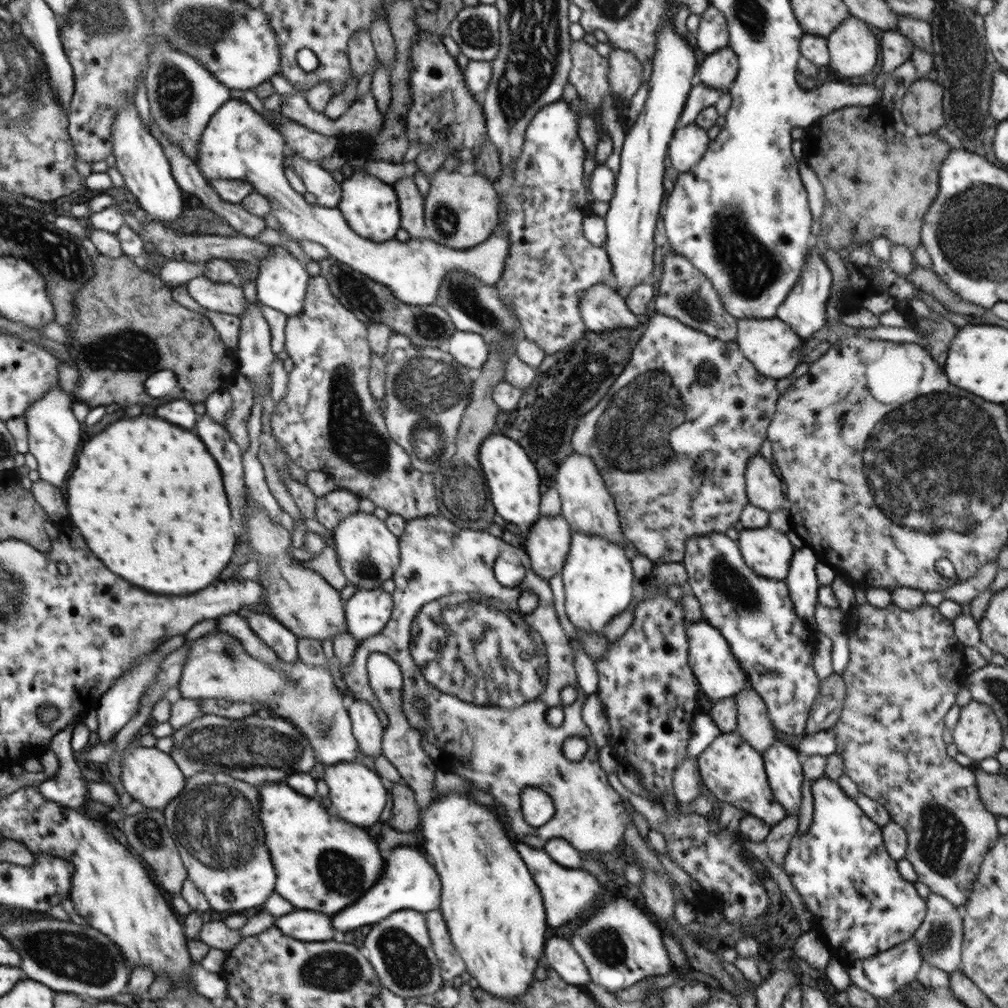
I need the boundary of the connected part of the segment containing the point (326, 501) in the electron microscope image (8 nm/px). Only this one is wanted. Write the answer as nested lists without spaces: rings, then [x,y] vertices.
[[[338,488],[321,498],[316,498],[316,520],[334,532],[338,523],[359,511],[359,504],[359,498],[353,493]]]

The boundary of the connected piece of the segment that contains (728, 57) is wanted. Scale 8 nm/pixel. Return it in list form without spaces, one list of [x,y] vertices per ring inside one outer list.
[[[730,47],[706,56],[700,64],[698,78],[708,88],[729,90],[738,72],[738,59]]]

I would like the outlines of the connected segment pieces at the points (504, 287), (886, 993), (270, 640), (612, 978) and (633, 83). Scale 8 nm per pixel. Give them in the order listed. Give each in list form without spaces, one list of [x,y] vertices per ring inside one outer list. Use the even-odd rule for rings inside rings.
[[[564,99],[553,102],[543,106],[536,112],[535,118],[532,118],[529,128],[526,129],[525,139],[521,155],[511,164],[511,166],[502,166],[501,175],[499,180],[494,184],[499,196],[499,224],[502,225],[505,231],[508,231],[509,238],[509,253],[504,261],[504,270],[500,280],[495,284],[497,296],[514,312],[517,320],[521,324],[523,336],[538,344],[544,350],[545,354],[554,354],[564,350],[566,346],[580,340],[584,336],[584,332],[588,331],[584,321],[582,320],[579,311],[579,300],[583,296],[584,291],[592,285],[604,283],[610,274],[613,273],[613,268],[609,262],[609,256],[604,246],[596,247],[588,242],[588,239],[583,233],[583,220],[584,217],[590,212],[590,202],[586,199],[586,189],[584,189],[584,157],[586,151],[582,140],[578,135],[578,118],[574,114],[574,110],[570,109],[569,101]]]
[[[909,939],[908,941],[896,944],[888,949],[888,951],[874,955],[874,957],[856,959],[854,965],[847,971],[852,985],[867,991],[874,997],[884,998],[887,1001],[887,998],[890,998],[897,991],[906,988],[917,979],[917,974],[922,964],[918,943]]]
[[[250,611],[246,619],[258,638],[274,650],[281,660],[286,662],[299,660],[297,653],[299,637],[283,624],[270,615],[257,611]]]
[[[611,896],[593,908],[588,918],[582,922],[582,926],[580,925],[570,938],[570,944],[584,961],[590,981],[602,986],[608,992],[616,993],[630,988],[647,977],[666,975],[670,974],[670,970],[675,970],[670,955],[664,947],[664,933],[663,926],[646,910],[637,907],[634,901],[627,899],[626,896],[618,898]]]
[[[614,49],[607,57],[611,92],[622,103],[628,102],[641,87],[644,68],[636,56],[626,50]]]

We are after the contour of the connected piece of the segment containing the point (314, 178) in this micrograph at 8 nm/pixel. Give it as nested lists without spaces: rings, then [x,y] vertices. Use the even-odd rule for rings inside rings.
[[[287,145],[285,156],[292,156],[292,167],[305,184],[306,190],[316,196],[317,205],[334,208],[341,199],[341,183],[337,182],[330,172],[323,169],[318,162],[298,156]]]

